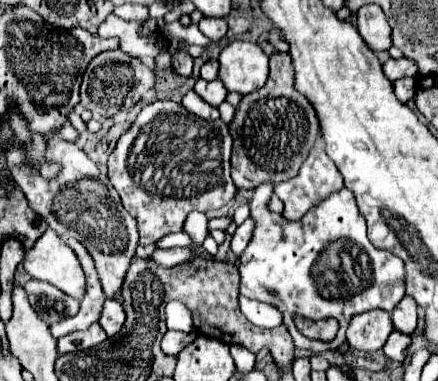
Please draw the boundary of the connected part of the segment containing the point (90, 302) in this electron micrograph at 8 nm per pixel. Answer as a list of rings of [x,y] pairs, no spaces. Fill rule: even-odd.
[[[67,239],[67,243],[77,253],[77,257],[79,257],[79,261],[83,265],[83,271],[87,275],[87,295],[83,297],[81,309],[79,309],[79,313],[75,317],[51,325],[51,335],[57,337],[57,339],[63,337],[63,335],[67,335],[67,333],[73,333],[73,331],[89,329],[95,321],[99,321],[99,315],[103,311],[103,303],[107,299],[105,293],[103,293],[103,289],[101,289],[101,281],[99,281],[95,263],[93,263],[91,255],[87,253],[87,249],[77,239]]]

